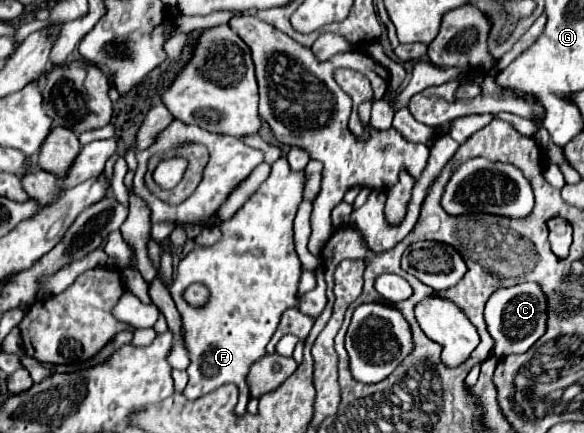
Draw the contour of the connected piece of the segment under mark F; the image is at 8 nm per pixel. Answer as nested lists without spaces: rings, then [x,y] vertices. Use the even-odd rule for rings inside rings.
[[[279,157],[273,163],[269,179],[249,197],[233,219],[221,225],[221,243],[209,249],[195,247],[181,259],[177,279],[169,291],[181,315],[183,341],[191,359],[187,367],[189,383],[183,391],[189,401],[199,399],[225,383],[235,383],[239,387],[235,415],[245,413],[249,401],[246,382],[249,367],[265,355],[265,347],[277,329],[281,313],[297,305],[303,265],[293,247],[293,219],[303,201],[305,181],[305,171],[293,171],[287,157]],[[197,281],[211,291],[209,305],[201,309],[187,305],[181,297],[185,287]]]

